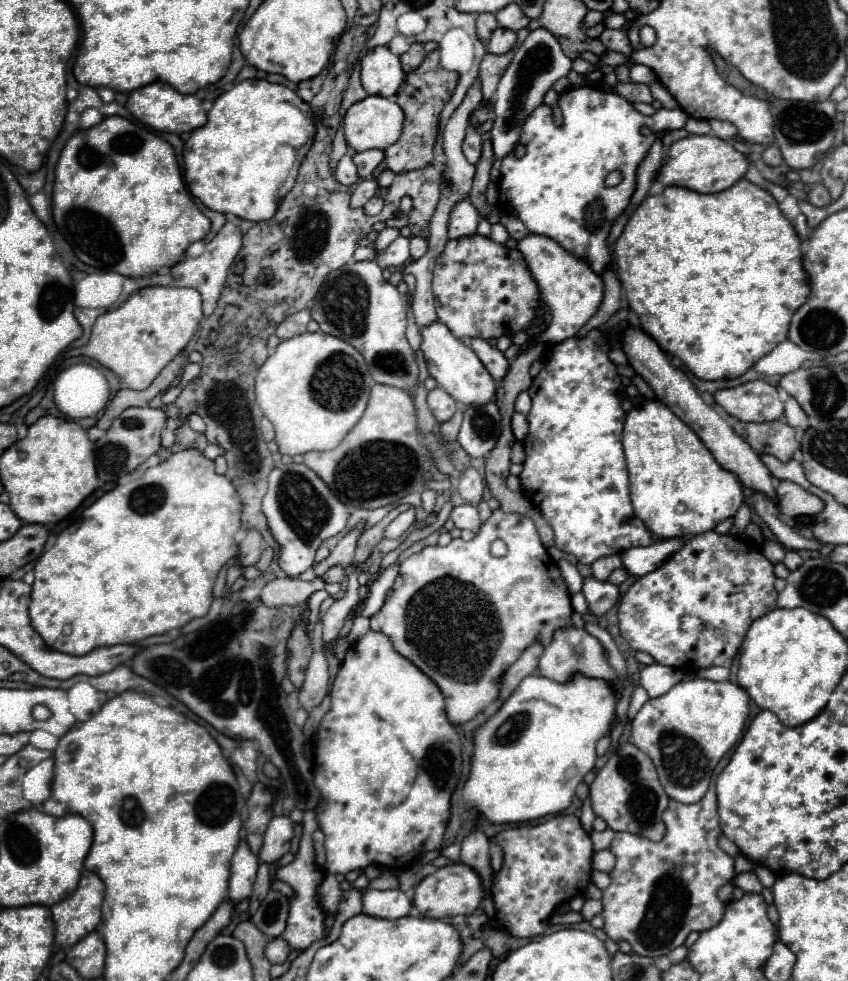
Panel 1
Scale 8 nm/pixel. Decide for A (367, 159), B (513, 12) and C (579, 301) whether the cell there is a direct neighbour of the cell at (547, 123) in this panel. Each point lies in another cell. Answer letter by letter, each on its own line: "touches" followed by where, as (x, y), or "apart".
A: apart
B: apart
C: touches (567, 251)

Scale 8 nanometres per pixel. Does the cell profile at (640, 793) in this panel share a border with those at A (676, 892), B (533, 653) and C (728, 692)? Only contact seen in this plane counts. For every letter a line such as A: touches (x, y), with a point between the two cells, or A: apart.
A: touches (643, 835)
B: apart
C: touches (654, 766)

